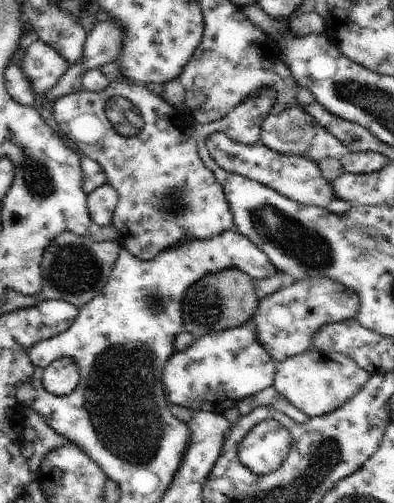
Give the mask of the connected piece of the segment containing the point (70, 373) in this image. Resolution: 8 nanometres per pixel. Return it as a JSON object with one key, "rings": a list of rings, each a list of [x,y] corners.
{"rings":[[[67,356],[53,361],[42,375],[42,384],[53,397],[69,395],[77,387],[79,380],[79,366]]]}

